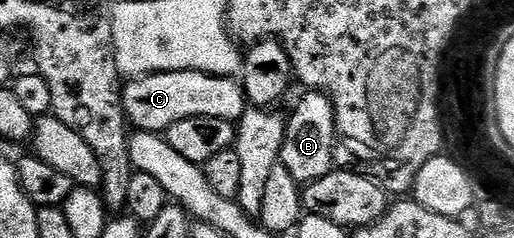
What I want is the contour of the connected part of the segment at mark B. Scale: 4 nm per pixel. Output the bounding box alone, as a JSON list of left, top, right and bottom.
[280,89,338,185]

